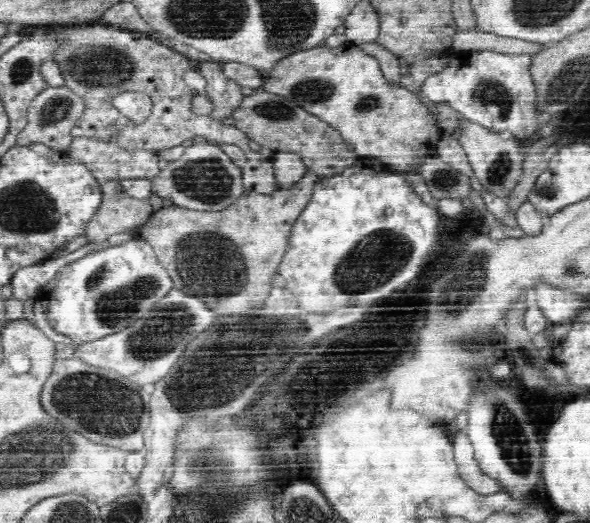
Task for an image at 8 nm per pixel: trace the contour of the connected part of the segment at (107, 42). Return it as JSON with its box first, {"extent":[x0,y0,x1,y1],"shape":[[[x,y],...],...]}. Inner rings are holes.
{"extent":[53,24,279,195],"shape":[[[102,24],[66,26],[65,29],[58,29],[53,34],[54,37],[58,37],[59,47],[55,53],[54,61],[58,63],[58,68],[62,71],[64,85],[80,95],[84,99],[84,103],[86,103],[84,114],[80,116],[76,126],[70,130],[74,138],[86,137],[102,142],[115,139],[118,141],[118,145],[126,150],[155,153],[160,153],[162,148],[172,148],[173,146],[185,144],[187,141],[191,141],[192,138],[196,138],[196,136],[202,136],[207,141],[236,144],[246,155],[246,164],[242,168],[244,190],[267,195],[279,189],[275,179],[273,162],[271,161],[272,157],[266,158],[260,154],[260,151],[252,151],[248,147],[250,139],[241,130],[238,130],[234,125],[222,126],[222,120],[212,120],[208,115],[192,114],[190,112],[192,100],[197,92],[193,87],[184,83],[182,76],[189,67],[194,66],[192,60],[156,42],[151,36],[130,33],[130,31],[118,30],[118,27],[109,27]],[[130,91],[144,93],[150,97],[150,116],[142,124],[134,124],[129,118],[120,114],[120,111],[111,104],[112,98],[120,93]]]}

